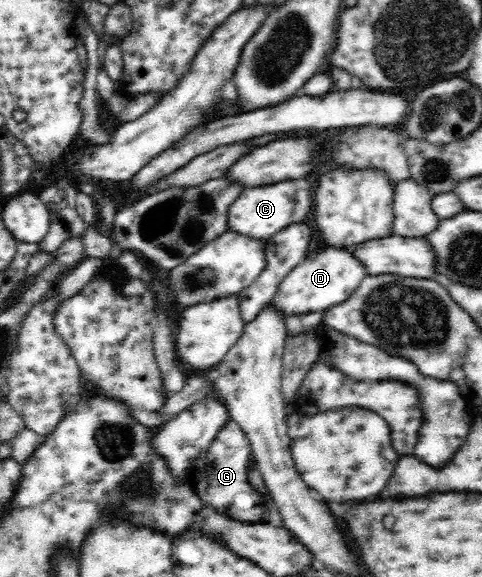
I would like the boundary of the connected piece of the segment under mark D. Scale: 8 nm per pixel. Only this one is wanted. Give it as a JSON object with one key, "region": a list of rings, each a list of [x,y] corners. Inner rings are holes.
{"region":[[[337,245],[322,246],[320,250],[313,248],[308,258],[282,279],[274,295],[273,304],[286,317],[324,311],[348,299],[368,275],[366,267],[354,256],[350,248]]]}

